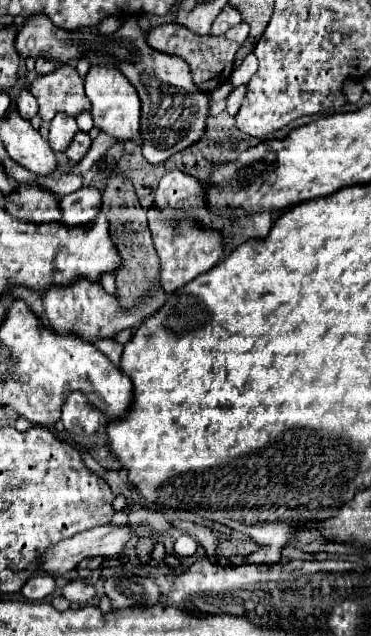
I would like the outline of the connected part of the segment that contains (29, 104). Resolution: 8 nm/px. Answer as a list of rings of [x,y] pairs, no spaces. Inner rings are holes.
[[[23,89],[21,91],[21,95],[17,97],[17,109],[19,109],[19,115],[23,117],[23,119],[27,119],[27,121],[31,121],[35,115],[37,115],[37,101],[35,101],[35,97],[27,91],[27,89]]]

